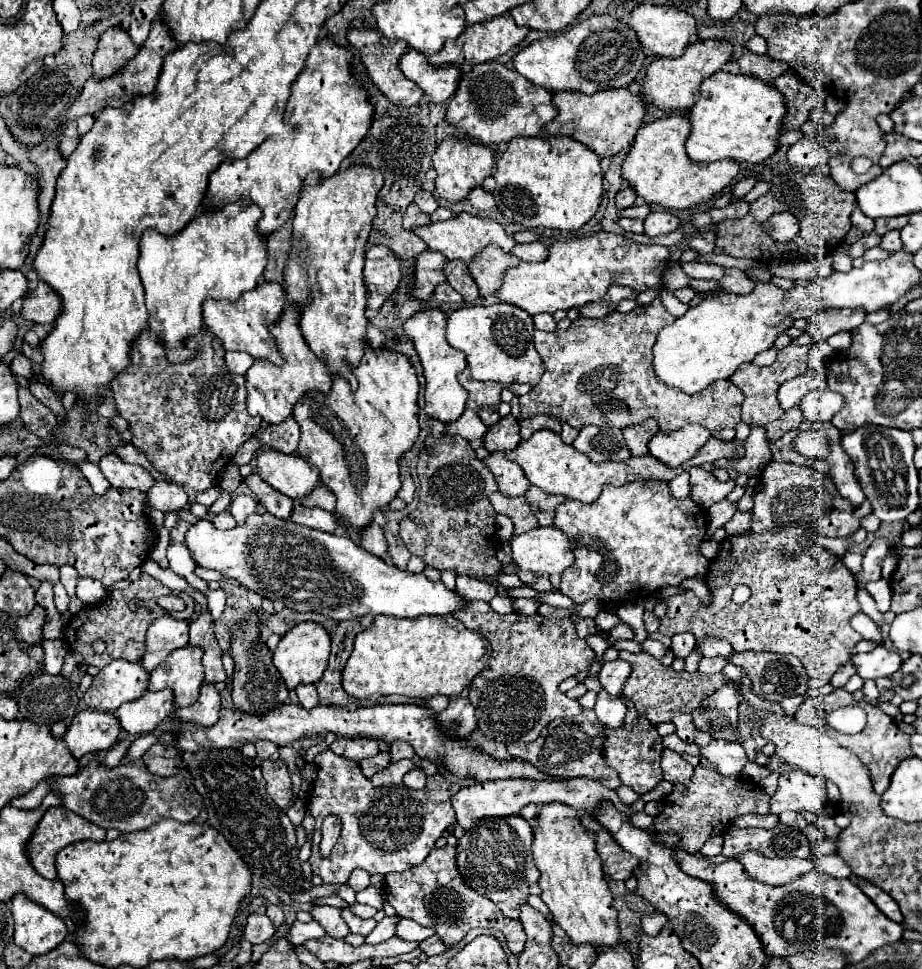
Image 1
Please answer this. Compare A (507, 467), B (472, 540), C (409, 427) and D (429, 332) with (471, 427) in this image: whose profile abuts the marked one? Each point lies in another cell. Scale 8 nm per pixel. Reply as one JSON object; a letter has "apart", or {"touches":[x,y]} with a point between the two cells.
{"A":"apart","B":{"touches":[457,435]},"C":"apart","D":{"touches":[457,418]}}

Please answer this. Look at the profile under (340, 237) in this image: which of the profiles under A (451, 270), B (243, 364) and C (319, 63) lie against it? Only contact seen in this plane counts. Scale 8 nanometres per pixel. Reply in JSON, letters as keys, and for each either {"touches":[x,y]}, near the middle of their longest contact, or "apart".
{"A":"apart","B":"apart","C":{"touches":[305,183]}}

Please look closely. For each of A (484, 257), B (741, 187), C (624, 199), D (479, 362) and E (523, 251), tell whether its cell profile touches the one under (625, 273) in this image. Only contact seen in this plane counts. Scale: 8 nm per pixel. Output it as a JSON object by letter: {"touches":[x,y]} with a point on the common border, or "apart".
{"A":{"touches":[504,275]},"B":"apart","C":"apart","D":{"touches":[518,306]},"E":{"touches":[537,261]}}

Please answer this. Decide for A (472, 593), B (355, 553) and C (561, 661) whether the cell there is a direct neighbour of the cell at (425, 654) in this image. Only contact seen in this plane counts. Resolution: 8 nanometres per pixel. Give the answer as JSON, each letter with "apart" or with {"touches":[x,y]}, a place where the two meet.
{"A":"apart","B":{"touches":[412,617]},"C":{"touches":[483,637]}}

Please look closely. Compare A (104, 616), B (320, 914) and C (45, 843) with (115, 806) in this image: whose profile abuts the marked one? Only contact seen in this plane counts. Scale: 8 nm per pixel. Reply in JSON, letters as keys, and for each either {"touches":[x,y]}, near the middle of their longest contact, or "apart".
{"A":"apart","B":"apart","C":{"touches":[83,817]}}

